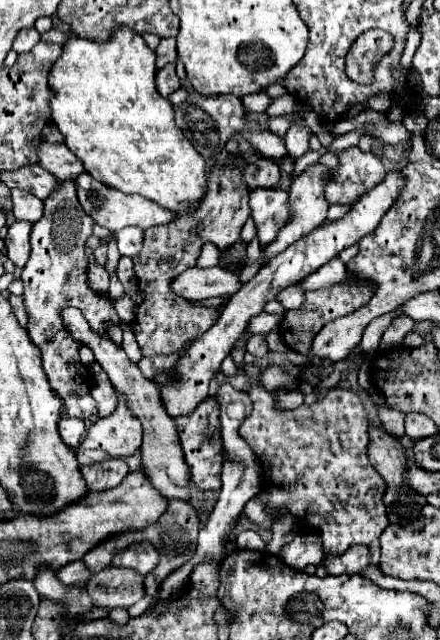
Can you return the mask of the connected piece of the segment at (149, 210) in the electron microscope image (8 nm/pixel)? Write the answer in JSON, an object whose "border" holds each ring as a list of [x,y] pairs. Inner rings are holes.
{"border":[[[86,171],[82,175],[76,177],[76,191],[78,191],[78,201],[82,205],[82,209],[102,227],[106,227],[110,233],[120,231],[122,227],[128,225],[138,225],[142,229],[148,229],[152,225],[162,225],[162,223],[170,223],[170,219],[174,219],[176,215],[170,215],[170,211],[158,207],[158,203],[146,199],[146,197],[138,197],[138,195],[122,195],[120,191],[114,191],[110,187],[106,187],[104,183],[98,183],[92,175],[86,175]]]}

